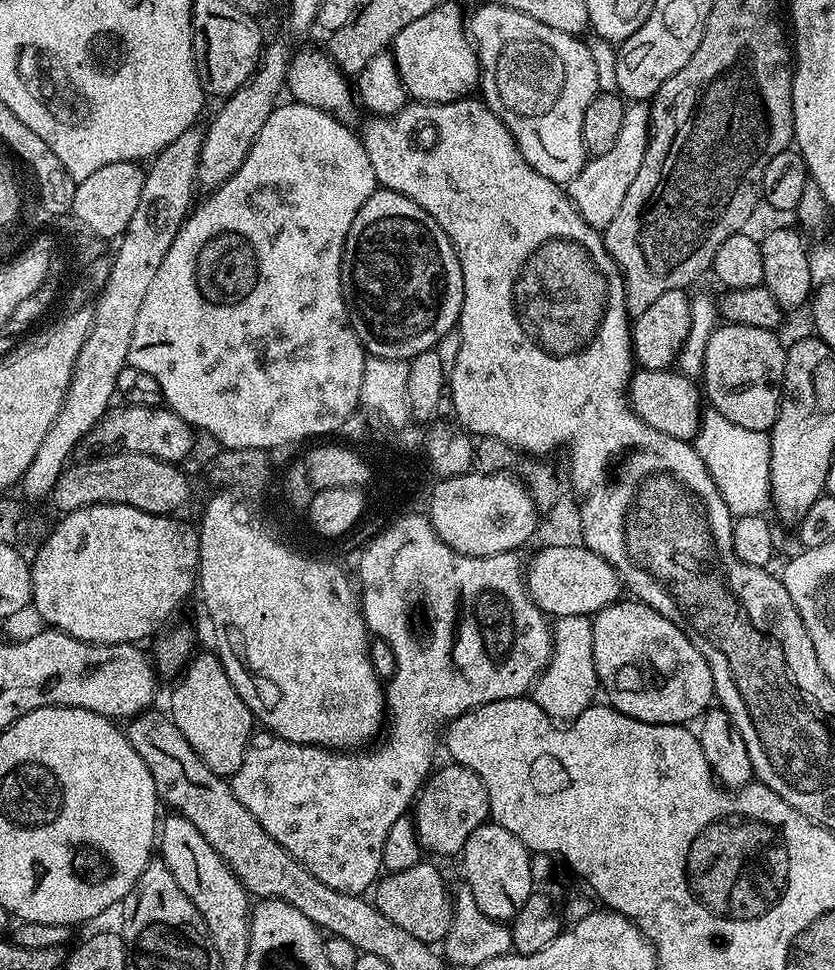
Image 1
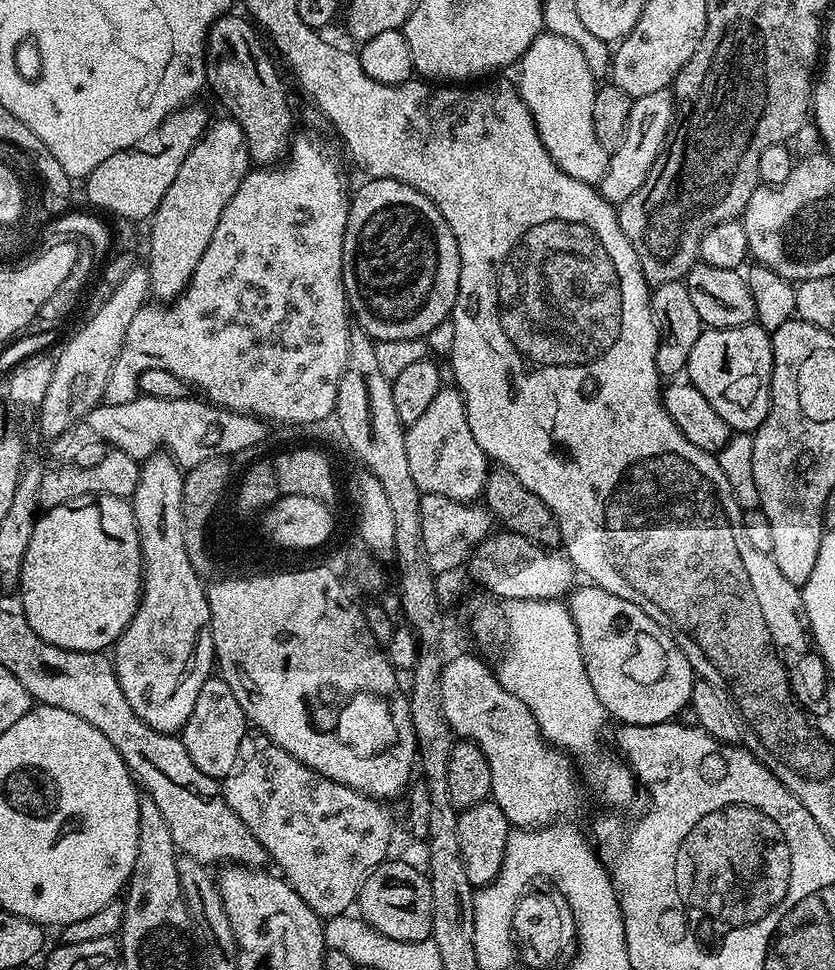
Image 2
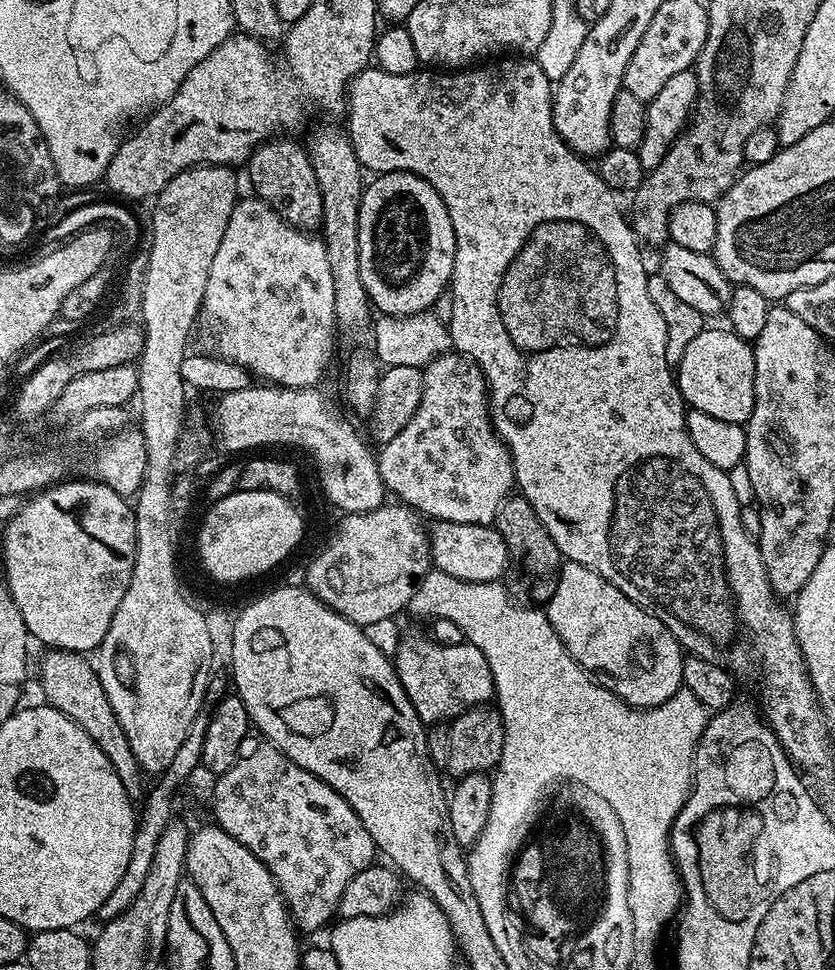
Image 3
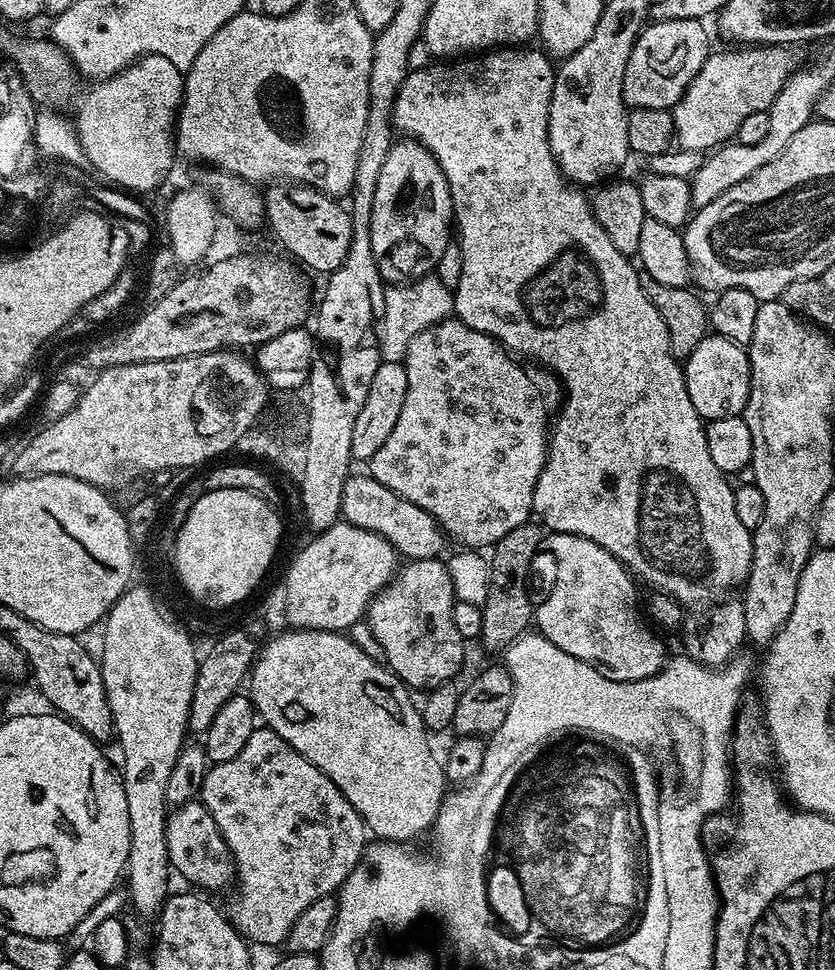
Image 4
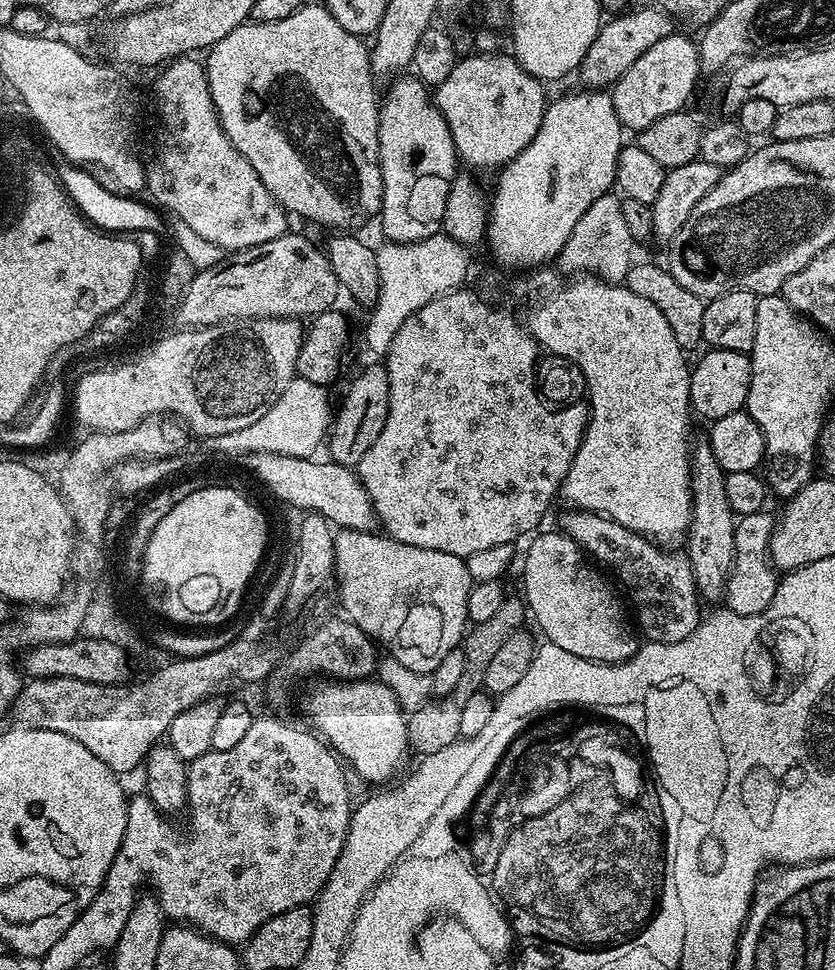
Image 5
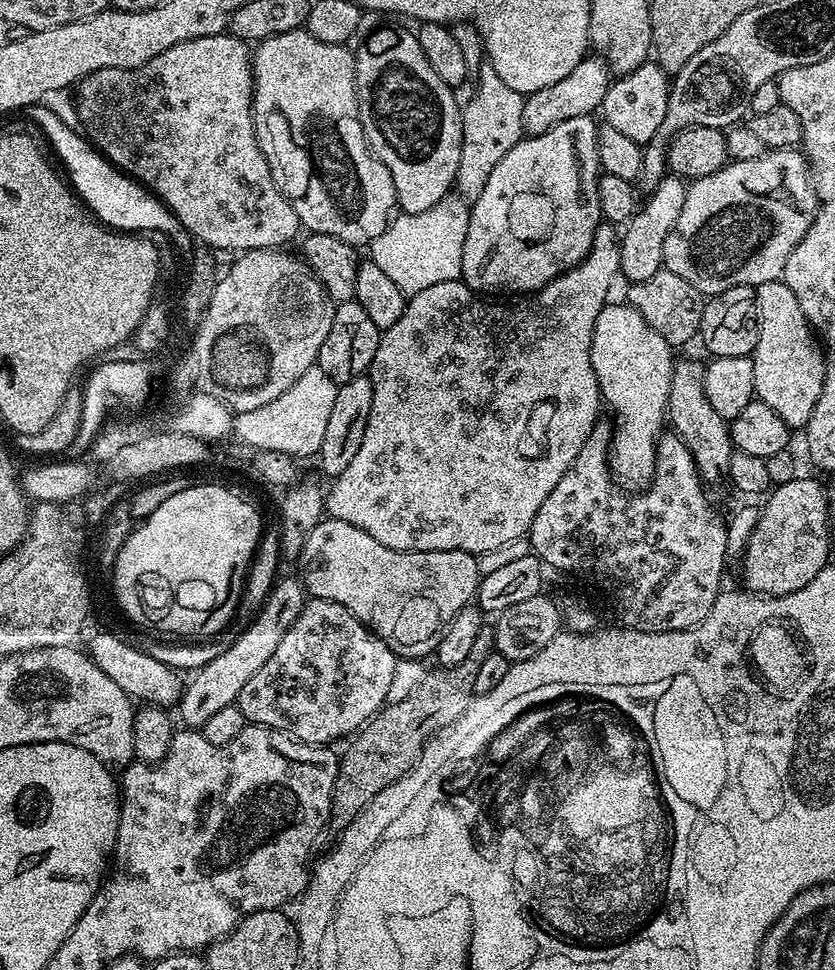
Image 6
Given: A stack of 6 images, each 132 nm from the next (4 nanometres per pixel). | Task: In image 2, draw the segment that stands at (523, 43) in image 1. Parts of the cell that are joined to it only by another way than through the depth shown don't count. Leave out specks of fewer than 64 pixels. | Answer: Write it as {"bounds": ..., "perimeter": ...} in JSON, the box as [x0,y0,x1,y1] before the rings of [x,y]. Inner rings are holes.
{"bounds":[518,31,609,186],"perimeter":[[[545,31],[518,61],[524,79],[522,95],[536,123],[542,146],[550,158],[570,178],[596,186],[608,172],[609,153],[598,142],[592,129],[592,99],[598,87],[586,62],[586,54],[574,42]]]}

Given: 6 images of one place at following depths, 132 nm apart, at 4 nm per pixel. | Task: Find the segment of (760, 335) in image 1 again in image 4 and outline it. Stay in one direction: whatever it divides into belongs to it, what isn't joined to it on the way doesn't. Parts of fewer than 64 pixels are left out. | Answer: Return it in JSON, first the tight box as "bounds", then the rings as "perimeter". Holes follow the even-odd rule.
{"bounds":[682,334,752,422],"perimeter":[[[715,334],[706,335],[698,346],[694,346],[682,367],[690,402],[694,402],[694,410],[698,410],[701,420],[707,422],[743,413],[752,385],[752,367],[745,345],[735,344],[730,342],[730,338]]]}

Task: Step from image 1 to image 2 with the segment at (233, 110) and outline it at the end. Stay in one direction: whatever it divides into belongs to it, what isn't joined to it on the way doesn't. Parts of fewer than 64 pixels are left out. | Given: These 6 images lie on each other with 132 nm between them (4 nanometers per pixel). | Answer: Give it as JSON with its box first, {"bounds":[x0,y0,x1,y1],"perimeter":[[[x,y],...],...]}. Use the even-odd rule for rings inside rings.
{"bounds":[146,118,253,302],"perimeter":[[[231,118],[223,119],[217,124],[209,123],[200,141],[186,154],[186,162],[178,166],[170,190],[166,190],[158,210],[150,218],[152,233],[148,236],[146,267],[151,295],[157,301],[171,302],[187,288],[198,262],[202,262],[202,254],[206,254],[206,246],[210,246],[210,238],[214,238],[214,230],[218,230],[222,210],[226,210],[230,198],[234,198],[253,167],[242,126]]]}

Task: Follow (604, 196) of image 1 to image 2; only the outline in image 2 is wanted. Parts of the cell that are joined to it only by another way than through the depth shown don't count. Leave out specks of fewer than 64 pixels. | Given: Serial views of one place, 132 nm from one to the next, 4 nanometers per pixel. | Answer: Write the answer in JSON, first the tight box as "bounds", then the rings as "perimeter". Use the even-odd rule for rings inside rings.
{"bounds":[598,87,676,206],"perimeter":[[[671,87],[654,90],[654,94],[646,94],[633,99],[630,118],[626,122],[626,134],[622,138],[622,146],[618,146],[608,157],[608,172],[600,179],[598,191],[614,206],[619,206],[646,182],[646,174],[650,174],[650,166],[658,158],[668,141],[668,131],[672,129],[672,121],[676,114],[676,101]]]}

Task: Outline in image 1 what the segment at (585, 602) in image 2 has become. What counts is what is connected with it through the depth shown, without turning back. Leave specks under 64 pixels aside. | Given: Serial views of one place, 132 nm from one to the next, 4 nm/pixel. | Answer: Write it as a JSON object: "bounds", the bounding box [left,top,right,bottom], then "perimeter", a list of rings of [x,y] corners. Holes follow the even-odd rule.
{"bounds":[591,598,716,725],"perimeter":[[[624,598],[617,603],[607,604],[601,612],[591,617],[591,621],[596,679],[602,692],[608,695],[606,700],[611,707],[630,718],[638,718],[652,725],[687,725],[713,707],[716,687],[712,681],[710,666],[706,658],[698,654],[690,638],[686,638],[686,634],[678,630],[678,626],[674,626],[670,618],[662,618],[662,614],[635,598]]]}

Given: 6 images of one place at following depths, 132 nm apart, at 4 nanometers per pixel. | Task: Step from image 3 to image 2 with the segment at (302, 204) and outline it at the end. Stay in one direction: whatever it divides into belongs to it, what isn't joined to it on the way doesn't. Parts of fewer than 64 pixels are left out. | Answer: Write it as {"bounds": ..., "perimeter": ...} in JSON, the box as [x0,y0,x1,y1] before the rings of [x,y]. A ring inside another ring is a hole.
{"bounds":[204,15,294,166],"perimeter":[[[232,15],[220,16],[210,26],[208,40],[204,44],[204,79],[207,87],[209,89],[212,87],[213,94],[220,99],[221,106],[228,111],[225,113],[242,126],[242,134],[246,134],[246,146],[250,150],[253,165],[272,166],[287,153],[290,147],[290,137],[294,132],[292,108],[288,105],[288,92],[284,89],[283,82],[280,81],[281,69],[277,61],[270,55],[265,41],[258,35],[257,25],[243,15],[242,17]]]}

